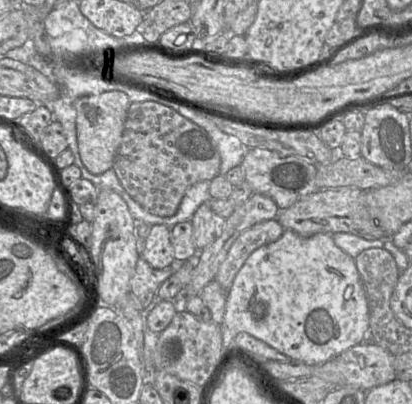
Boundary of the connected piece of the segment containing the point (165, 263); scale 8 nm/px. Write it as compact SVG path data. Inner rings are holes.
M160 224L151 227L141 257L154 269L176 266L169 227Z

